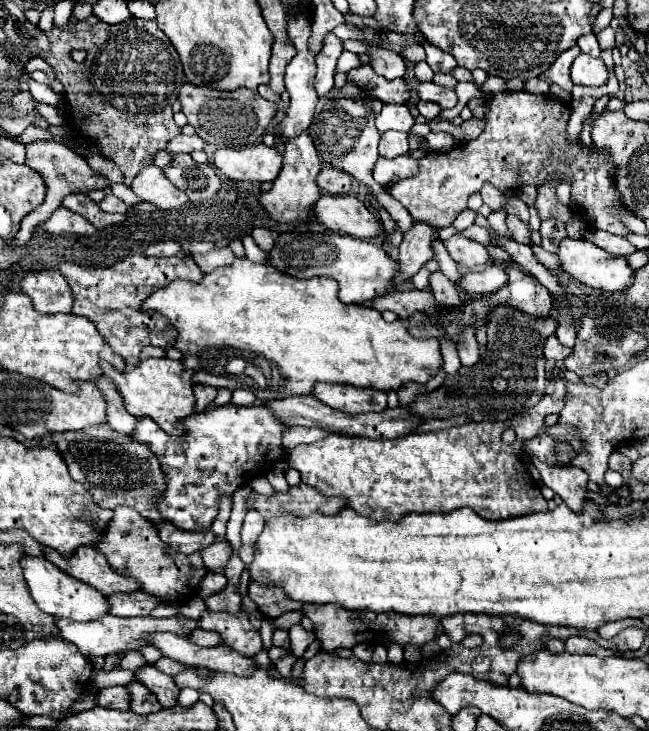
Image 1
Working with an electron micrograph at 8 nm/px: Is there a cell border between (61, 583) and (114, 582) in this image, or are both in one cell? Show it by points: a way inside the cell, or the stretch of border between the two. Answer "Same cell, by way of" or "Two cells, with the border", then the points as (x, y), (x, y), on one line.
Two cells, with the border (44, 556), (58, 569), (70, 575), (70, 577), (91, 585), (108, 598)

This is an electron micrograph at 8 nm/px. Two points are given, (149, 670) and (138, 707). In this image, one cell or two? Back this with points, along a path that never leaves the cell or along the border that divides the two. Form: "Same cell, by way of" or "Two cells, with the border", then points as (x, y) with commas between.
Two cells, with the border (136, 680), (143, 683), (152, 693), (156, 694), (163, 708)

